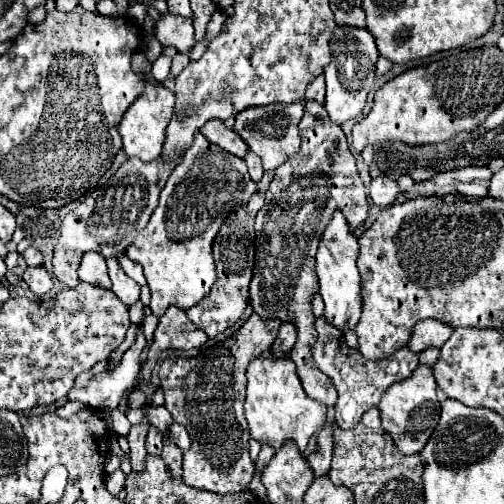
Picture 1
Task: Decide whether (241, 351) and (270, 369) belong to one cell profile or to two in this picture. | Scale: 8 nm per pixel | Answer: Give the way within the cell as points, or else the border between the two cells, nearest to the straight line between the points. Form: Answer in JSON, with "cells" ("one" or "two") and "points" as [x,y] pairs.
{"cells":"two","points":[[251,437],[243,407],[247,392],[246,372],[248,364],[250,364],[250,362],[254,358],[259,358],[266,355]]}

